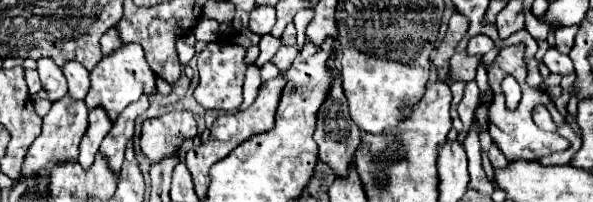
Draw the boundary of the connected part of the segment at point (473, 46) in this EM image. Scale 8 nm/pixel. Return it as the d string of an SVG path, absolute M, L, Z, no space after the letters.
M474 36L470 42L468 42L468 54L486 54L488 50L494 48L494 42L492 38L488 36Z

